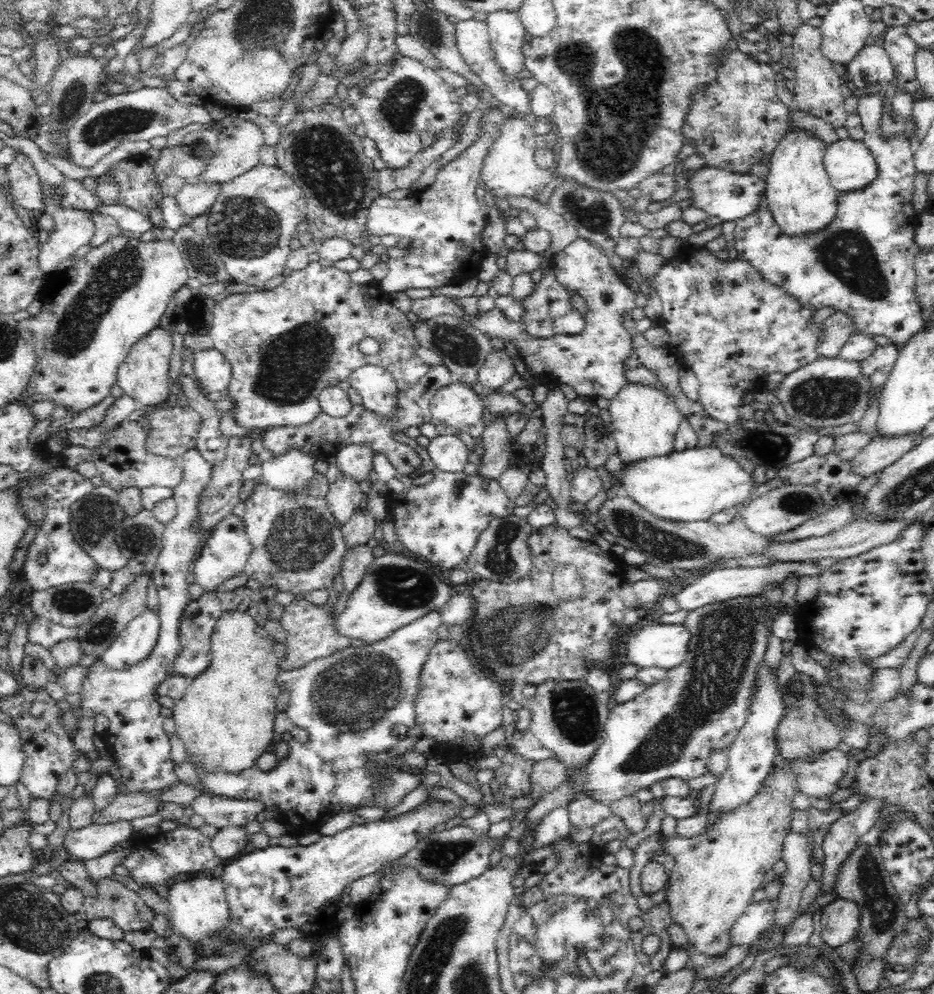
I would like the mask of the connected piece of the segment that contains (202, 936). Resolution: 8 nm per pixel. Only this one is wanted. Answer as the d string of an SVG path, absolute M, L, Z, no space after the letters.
M198 874L186 877L184 881L180 880L170 885L167 896L170 918L175 933L188 938L190 943L202 944L206 938L212 938L226 928L230 918L230 907L226 901L225 887L218 876Z

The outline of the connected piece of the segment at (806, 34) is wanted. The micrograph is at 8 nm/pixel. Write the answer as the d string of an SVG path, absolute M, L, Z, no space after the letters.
M803 24L795 30L791 44L795 78L789 83L794 94L784 94L784 96L780 94L780 98L788 106L788 110L802 109L812 116L822 117L837 129L845 126L849 115L844 109L845 98L840 91L844 80L840 79L838 73L834 71L834 63L823 55L821 42L820 27Z

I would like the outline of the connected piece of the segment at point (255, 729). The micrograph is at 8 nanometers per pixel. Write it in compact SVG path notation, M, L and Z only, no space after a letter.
M224 612L216 620L210 640L211 665L206 671L191 680L191 686L180 700L174 701L173 718L176 731L186 748L187 762L201 766L210 772L236 774L256 767L258 758L274 747L274 719L276 698L281 689L277 684L279 658L274 651L275 640L271 634L246 612Z

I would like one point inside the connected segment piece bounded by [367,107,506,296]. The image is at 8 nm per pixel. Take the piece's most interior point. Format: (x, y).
(444, 223)

